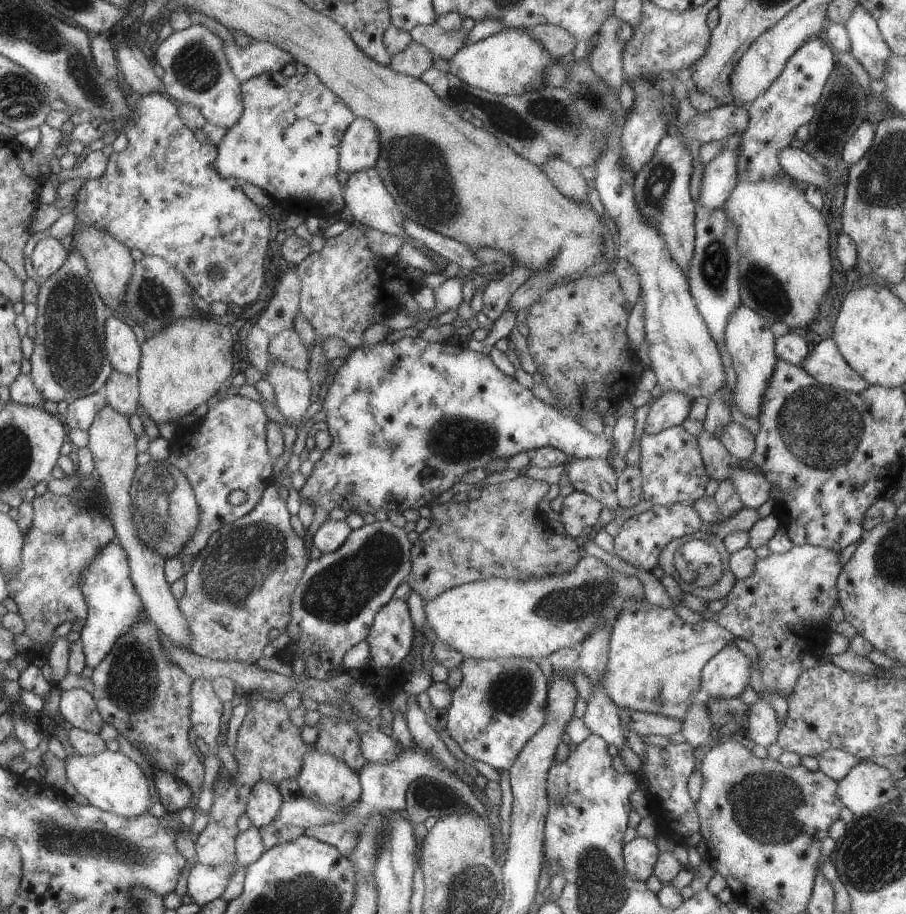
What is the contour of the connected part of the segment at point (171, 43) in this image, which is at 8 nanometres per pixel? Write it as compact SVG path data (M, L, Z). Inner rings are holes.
M192 24L185 30L175 31L155 46L155 52L157 64L164 69L161 82L168 96L174 97L177 103L196 106L212 125L230 130L238 124L244 112L241 82L232 74L222 40L210 28Z

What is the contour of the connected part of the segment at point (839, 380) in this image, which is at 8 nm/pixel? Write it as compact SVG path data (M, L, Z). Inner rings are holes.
M833 338L820 342L805 358L803 366L819 383L859 393L871 384L854 370Z

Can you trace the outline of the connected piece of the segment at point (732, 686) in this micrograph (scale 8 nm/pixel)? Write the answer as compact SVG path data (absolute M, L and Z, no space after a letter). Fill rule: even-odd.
M726 645L704 665L701 690L704 697L739 697L747 689L752 660L736 645Z

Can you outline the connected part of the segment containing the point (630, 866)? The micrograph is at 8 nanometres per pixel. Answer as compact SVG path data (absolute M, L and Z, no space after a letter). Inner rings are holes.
M635 837L624 846L624 868L630 878L640 882L647 882L653 871L660 854L654 840Z

